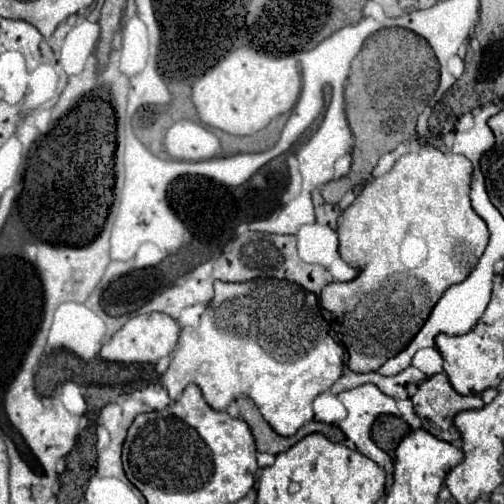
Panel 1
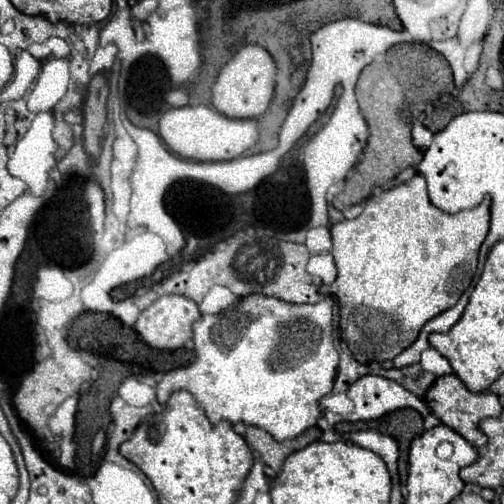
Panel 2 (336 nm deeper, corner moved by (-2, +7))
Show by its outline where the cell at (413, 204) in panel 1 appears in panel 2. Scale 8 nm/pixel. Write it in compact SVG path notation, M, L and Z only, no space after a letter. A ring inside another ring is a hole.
M416 173L408 183L400 183L396 187L392 187L392 189L380 191L380 193L372 195L370 199L366 199L364 209L356 219L344 219L340 223L334 223L330 227L330 231L332 231L332 241L334 241L332 257L334 257L336 267L338 267L338 277L336 277L336 281L332 285L322 285L320 291L338 299L338 305L340 305L340 333L342 333L342 341L346 343L350 353L356 355L362 363L372 363L372 361L382 363L382 361L388 361L388 359L396 357L410 343L414 343L420 329L422 329L422 325L426 321L430 321L432 315L438 315L438 313L446 311L446 309L450 309L460 299L460 295L466 291L466 287L470 285L470 281L472 281L472 277L476 273L476 267L478 267L478 249L480 249L482 241L486 239L486 235L490 231L490 197L486 195L484 201L474 209L466 209L466 211L450 215L450 213L446 213L446 211L442 211L442 209L438 209L436 205L430 203L428 189L426 189L426 179L420 173Z

